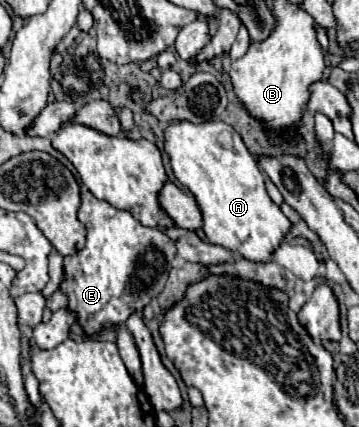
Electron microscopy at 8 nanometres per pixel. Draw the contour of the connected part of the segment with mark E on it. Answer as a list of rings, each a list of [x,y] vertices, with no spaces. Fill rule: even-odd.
[[[82,186],[80,220],[86,224],[86,246],[78,254],[64,258],[66,280],[60,290],[70,298],[70,308],[78,312],[78,324],[94,334],[106,324],[124,324],[132,312],[140,312],[152,296],[158,296],[176,258],[176,246],[160,228],[142,226],[130,212],[118,210],[98,200]]]

